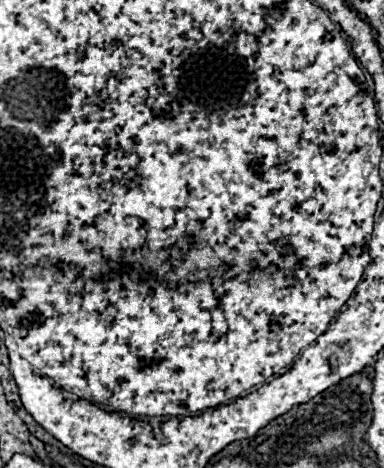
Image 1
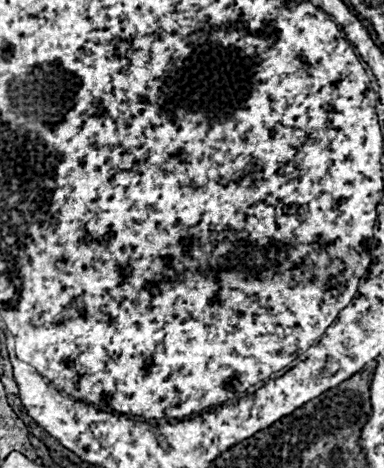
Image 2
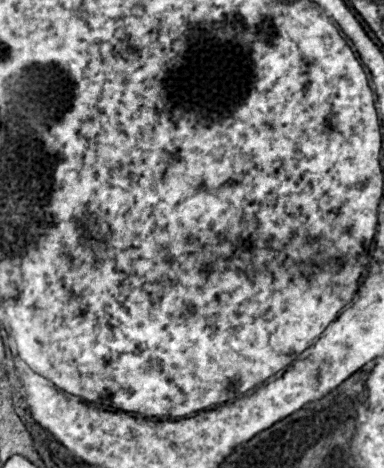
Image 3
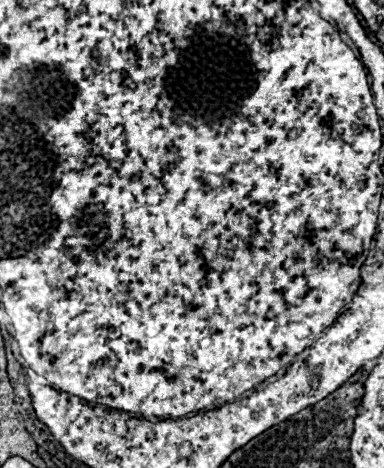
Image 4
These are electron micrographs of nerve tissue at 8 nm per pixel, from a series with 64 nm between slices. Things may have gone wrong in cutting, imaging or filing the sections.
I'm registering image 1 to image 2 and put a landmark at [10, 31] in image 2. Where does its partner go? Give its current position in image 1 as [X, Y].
[5, 32]

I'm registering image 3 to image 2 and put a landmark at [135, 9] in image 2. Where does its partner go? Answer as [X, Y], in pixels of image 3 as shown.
[131, 10]

